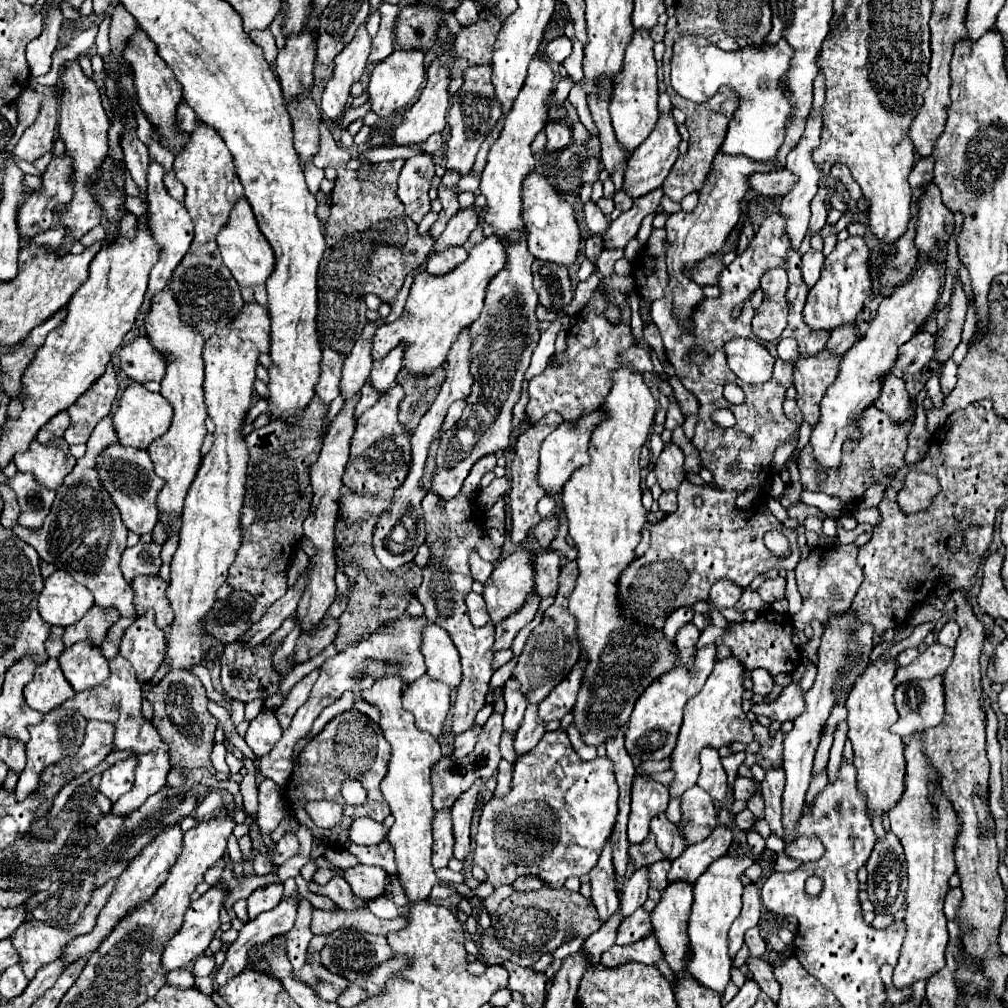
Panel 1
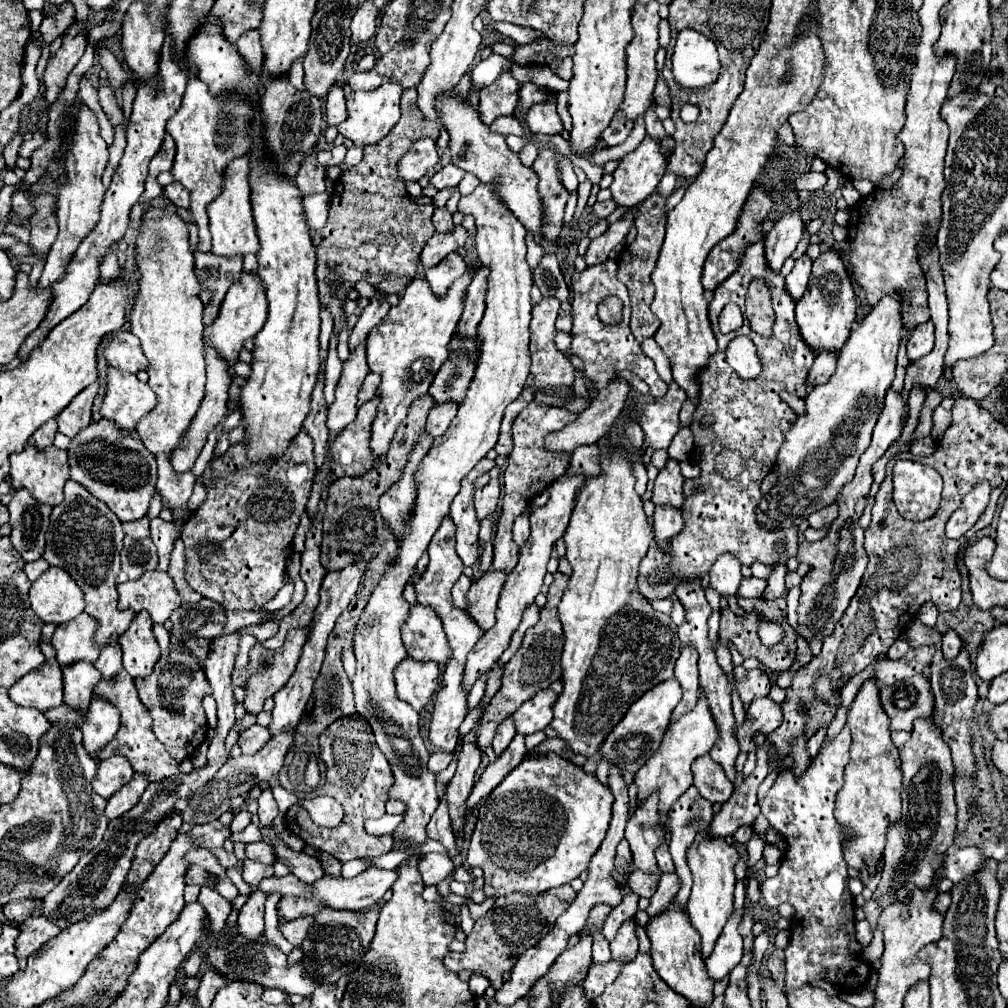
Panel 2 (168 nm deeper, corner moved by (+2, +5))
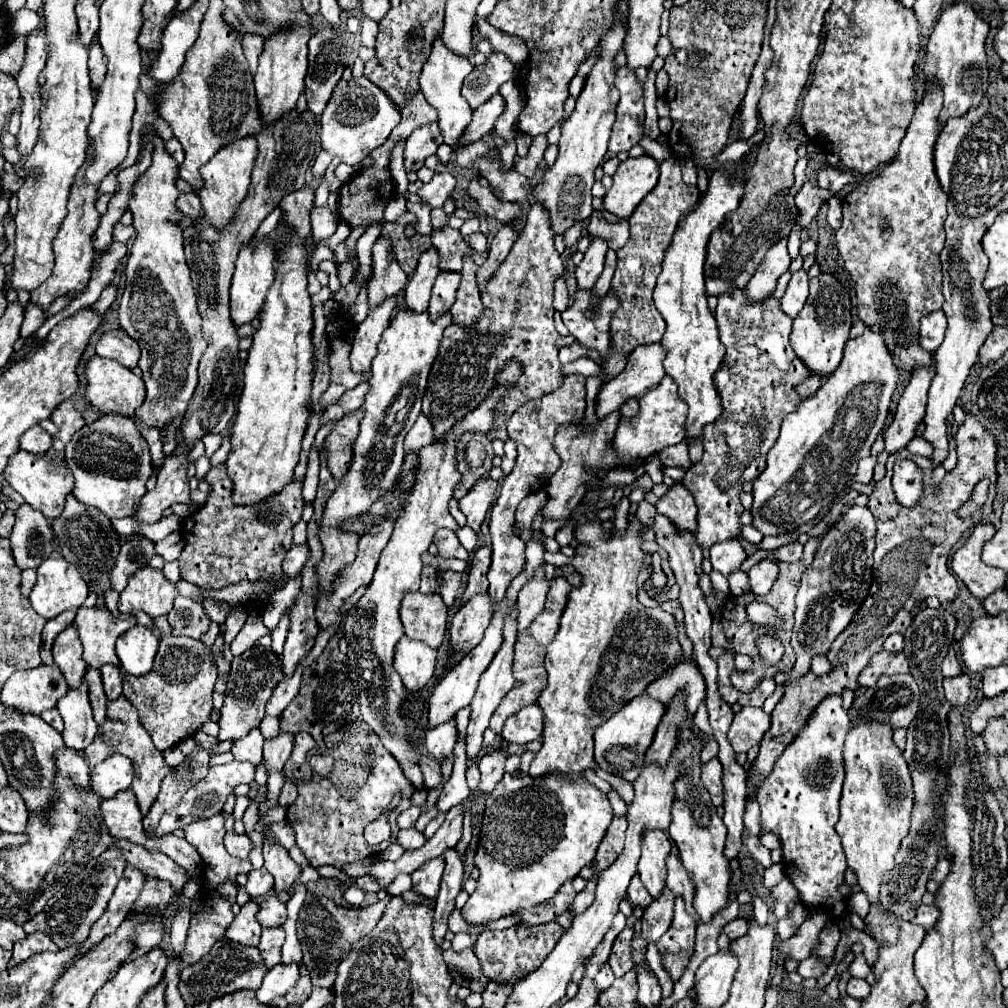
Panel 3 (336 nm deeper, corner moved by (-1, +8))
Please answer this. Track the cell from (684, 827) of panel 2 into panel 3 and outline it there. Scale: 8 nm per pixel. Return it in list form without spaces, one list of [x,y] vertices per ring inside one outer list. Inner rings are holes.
[[[683,899],[675,901],[675,917],[669,931],[655,943],[661,955],[661,965],[677,983],[689,965],[695,951],[695,919],[685,911]]]

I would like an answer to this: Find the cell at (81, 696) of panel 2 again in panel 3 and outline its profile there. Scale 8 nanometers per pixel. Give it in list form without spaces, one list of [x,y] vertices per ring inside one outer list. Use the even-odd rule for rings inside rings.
[[[81,685],[79,689],[71,689],[57,703],[57,709],[65,721],[65,729],[61,733],[65,747],[83,751],[95,739],[97,733],[97,725],[87,697],[87,685]]]

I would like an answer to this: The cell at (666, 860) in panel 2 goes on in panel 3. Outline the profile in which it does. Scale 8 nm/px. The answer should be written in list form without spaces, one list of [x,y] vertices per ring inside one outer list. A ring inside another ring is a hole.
[[[671,855],[667,859],[667,869],[669,869],[669,877],[667,877],[669,891],[673,893],[673,897],[683,897],[687,913],[695,917],[695,909],[693,909],[695,887],[691,885],[691,877],[689,877],[687,869],[683,869],[683,863],[679,861],[677,855]]]

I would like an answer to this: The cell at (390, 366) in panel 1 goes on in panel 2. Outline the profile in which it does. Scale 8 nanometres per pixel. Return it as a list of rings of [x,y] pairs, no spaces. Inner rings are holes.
[[[370,372],[362,384],[362,390],[358,394],[358,404],[364,404],[368,400],[372,400],[376,396],[376,390],[380,386],[380,376],[376,376],[374,372]]]

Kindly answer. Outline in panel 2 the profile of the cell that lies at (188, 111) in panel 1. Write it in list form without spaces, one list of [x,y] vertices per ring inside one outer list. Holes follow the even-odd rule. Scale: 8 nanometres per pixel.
[[[166,132],[164,140],[162,140],[162,148],[156,152],[156,156],[150,162],[150,176],[156,178],[160,172],[170,170],[174,162],[174,140],[172,136]]]

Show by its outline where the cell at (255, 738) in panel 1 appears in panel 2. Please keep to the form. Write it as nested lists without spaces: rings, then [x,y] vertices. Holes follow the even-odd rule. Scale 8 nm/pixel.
[[[254,724],[254,726],[246,728],[246,730],[240,734],[238,746],[242,748],[244,754],[256,754],[256,752],[258,752],[270,738],[272,738],[272,734],[268,732],[266,726]]]

